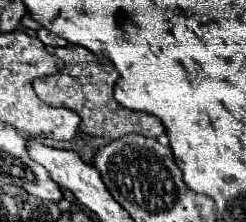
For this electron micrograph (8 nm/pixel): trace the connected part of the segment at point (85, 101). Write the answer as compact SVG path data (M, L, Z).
M68 43L66 47L50 47L48 51L58 59L62 59L64 67L54 75L48 75L44 79L34 79L34 91L44 103L52 107L66 107L76 111L82 117L80 129L84 133L110 139L118 139L128 133L140 133L144 137L154 137L154 139L164 135L164 125L160 123L158 117L126 109L114 99L114 83L118 79L118 71L110 61L100 63L100 59L94 57L88 49L74 43Z

